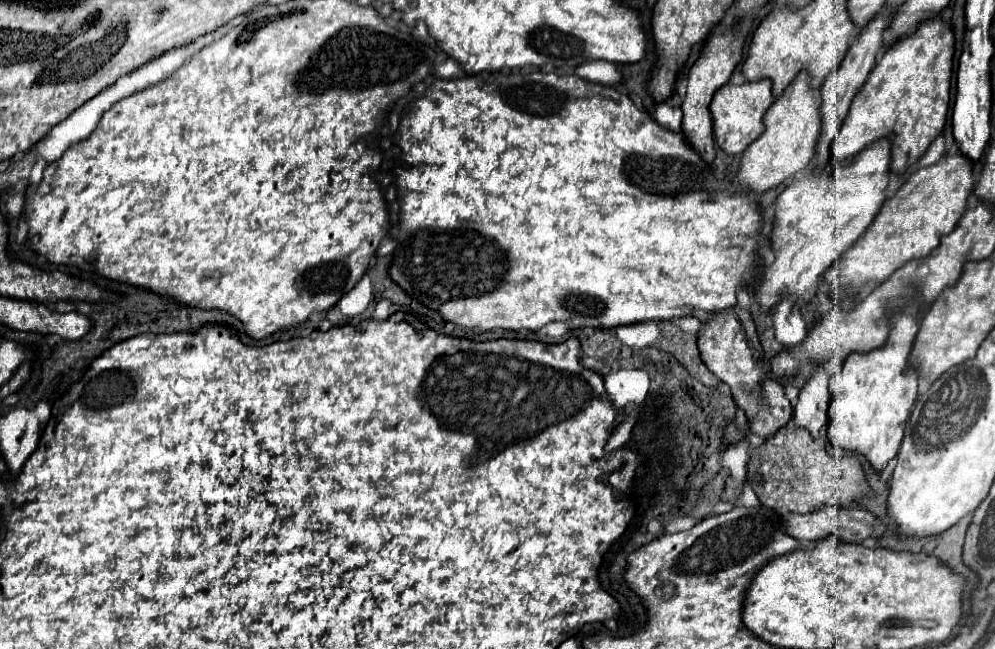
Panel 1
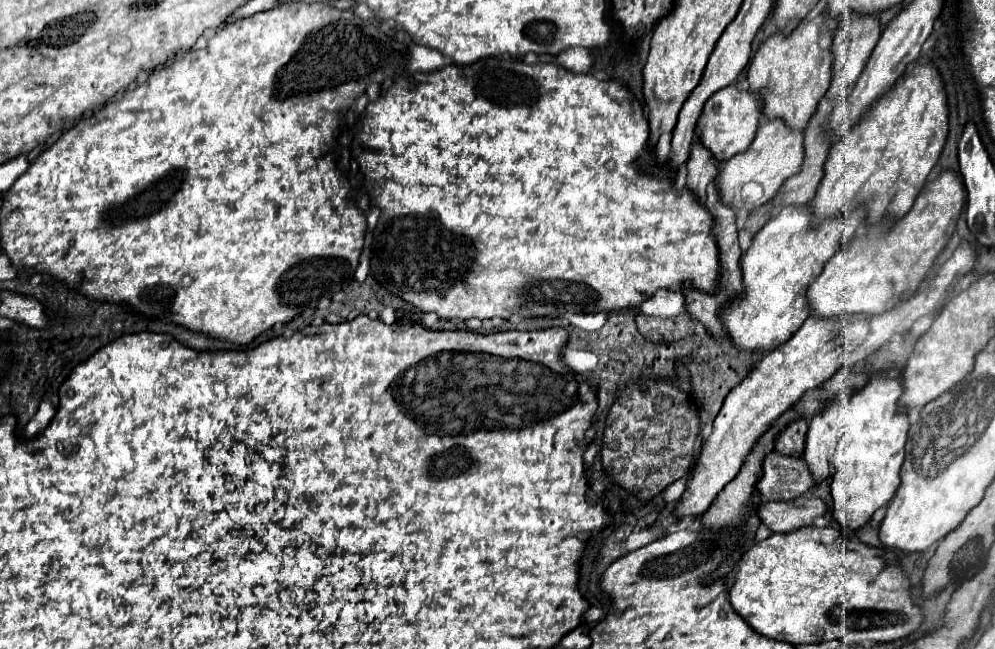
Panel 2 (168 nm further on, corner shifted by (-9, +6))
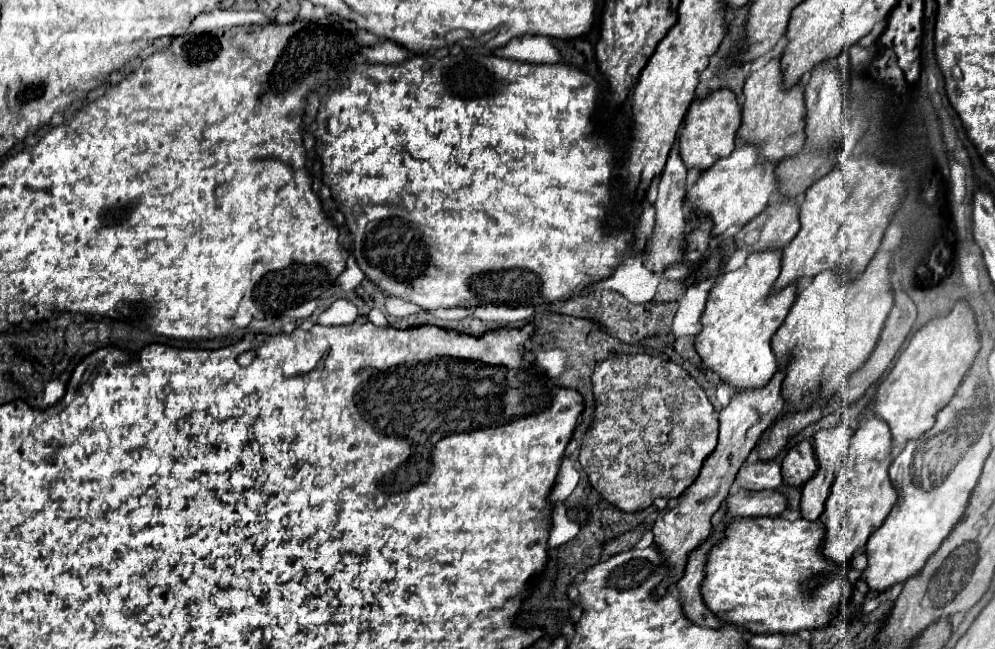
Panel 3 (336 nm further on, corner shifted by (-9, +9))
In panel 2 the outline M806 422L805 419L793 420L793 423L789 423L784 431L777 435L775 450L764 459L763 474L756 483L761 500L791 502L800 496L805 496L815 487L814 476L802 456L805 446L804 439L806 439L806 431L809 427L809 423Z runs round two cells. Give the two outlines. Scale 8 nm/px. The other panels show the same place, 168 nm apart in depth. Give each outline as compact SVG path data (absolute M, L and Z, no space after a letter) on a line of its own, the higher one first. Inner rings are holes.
M805 419L793 420L784 428L775 442L775 450L785 456L797 456L804 454L804 439L808 431L809 423Z
M773 450L763 461L763 474L761 475L756 488L760 493L761 500L791 502L815 487L813 474L802 455L785 456Z

